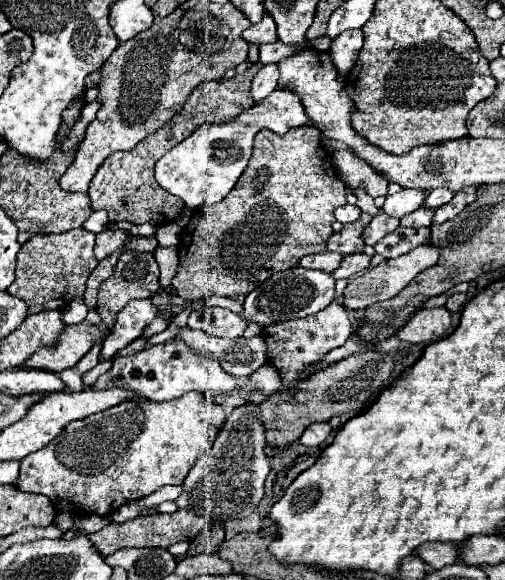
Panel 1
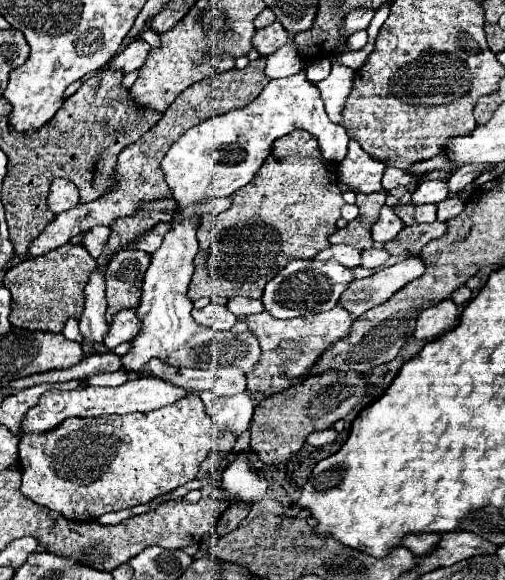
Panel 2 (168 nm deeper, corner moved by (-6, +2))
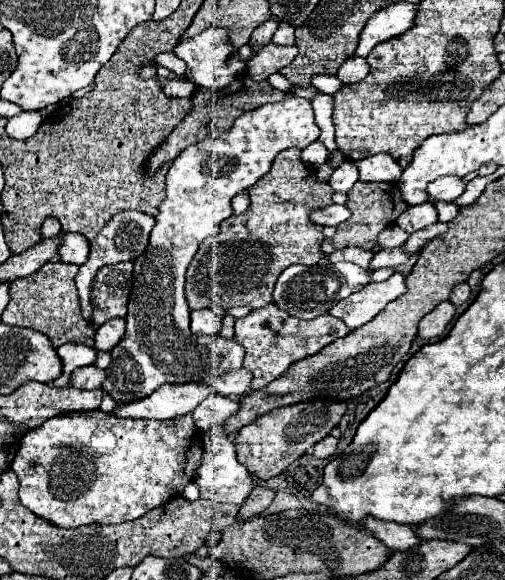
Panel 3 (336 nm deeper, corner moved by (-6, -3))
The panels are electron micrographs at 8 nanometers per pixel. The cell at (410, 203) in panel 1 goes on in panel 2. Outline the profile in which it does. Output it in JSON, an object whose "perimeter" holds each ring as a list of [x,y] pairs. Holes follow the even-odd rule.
{"perimeter":[[[426,179],[416,187],[416,191],[412,195],[412,201],[414,203],[440,203],[446,197],[448,197],[446,181],[442,181],[442,179]]]}

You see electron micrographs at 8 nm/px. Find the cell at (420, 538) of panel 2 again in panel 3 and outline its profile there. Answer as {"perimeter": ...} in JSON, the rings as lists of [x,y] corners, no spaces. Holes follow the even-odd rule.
{"perimeter":[[[368,518],[366,528],[378,540],[382,540],[392,552],[406,552],[408,548],[414,548],[422,542],[422,538],[410,526],[402,526],[396,522],[384,522],[384,520],[376,520],[376,518]]]}

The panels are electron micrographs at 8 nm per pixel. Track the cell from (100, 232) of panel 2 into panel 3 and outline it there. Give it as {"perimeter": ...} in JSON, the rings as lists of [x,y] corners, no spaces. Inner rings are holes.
{"perimeter":[[[64,234],[64,240],[60,244],[60,258],[62,262],[68,262],[68,264],[84,264],[86,262],[86,256],[90,254],[90,240],[82,234]]]}

